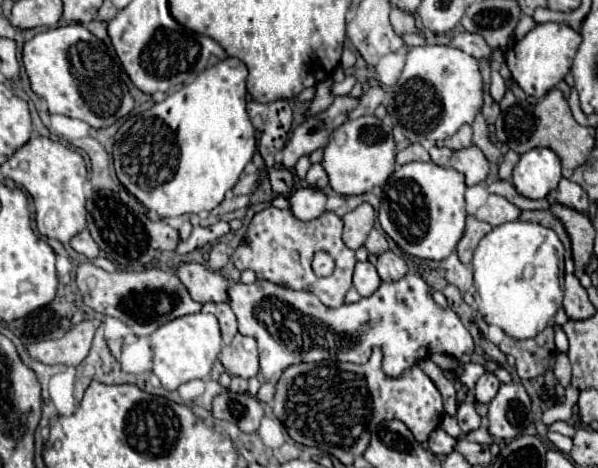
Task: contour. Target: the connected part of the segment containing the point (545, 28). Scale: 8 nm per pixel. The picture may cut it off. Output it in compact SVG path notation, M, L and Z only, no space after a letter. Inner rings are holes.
M540 23L532 31L528 31L522 41L518 41L512 49L506 51L506 63L514 81L522 87L526 95L544 97L566 77L580 43L580 33L566 23Z

